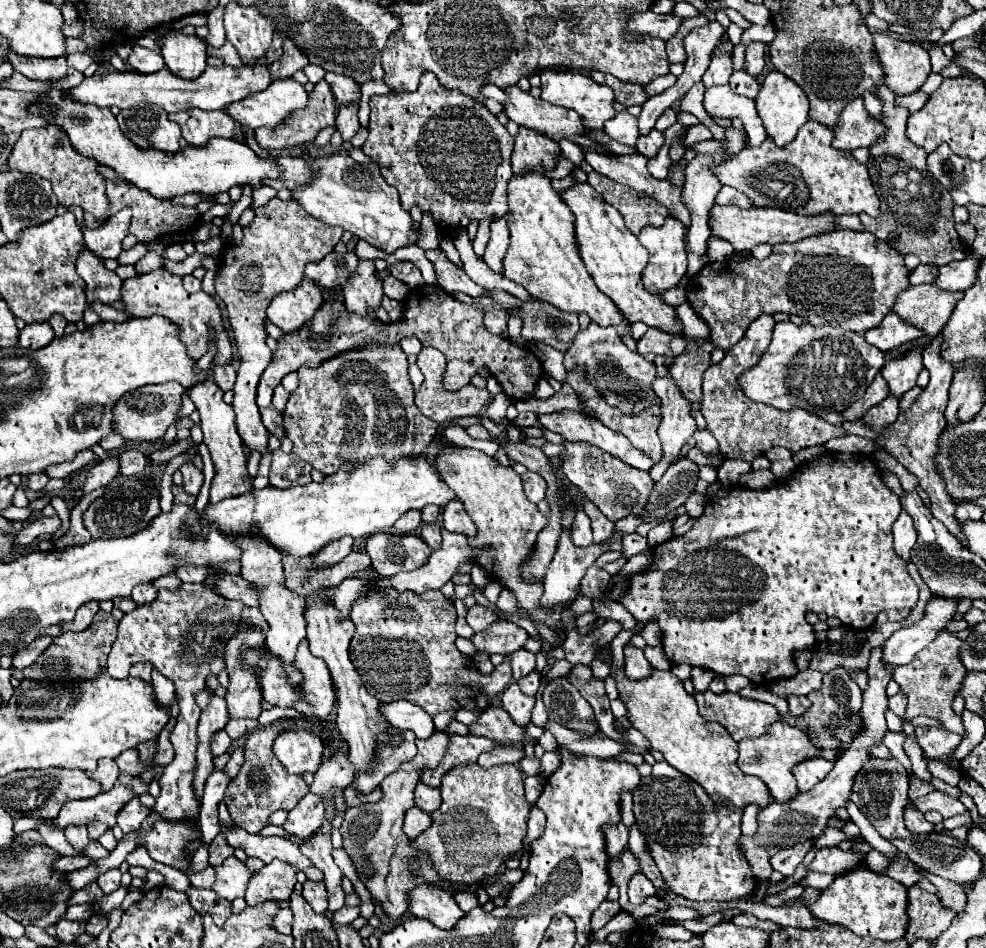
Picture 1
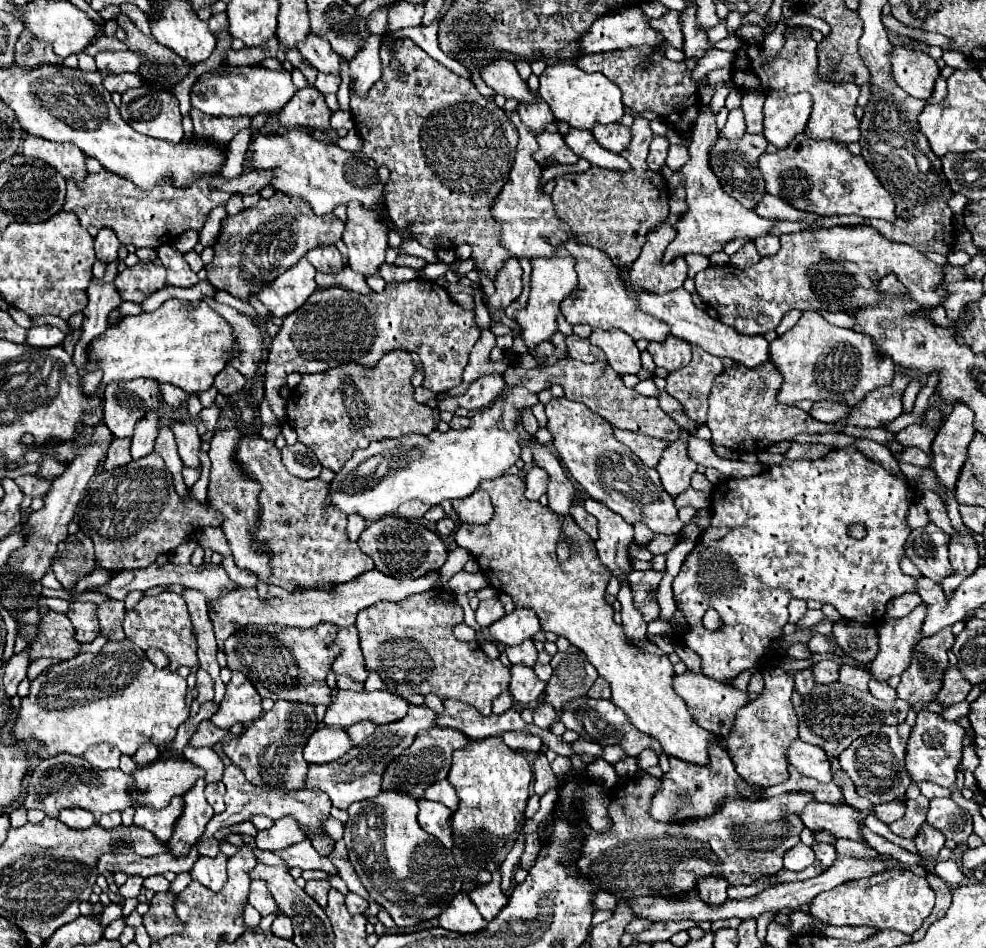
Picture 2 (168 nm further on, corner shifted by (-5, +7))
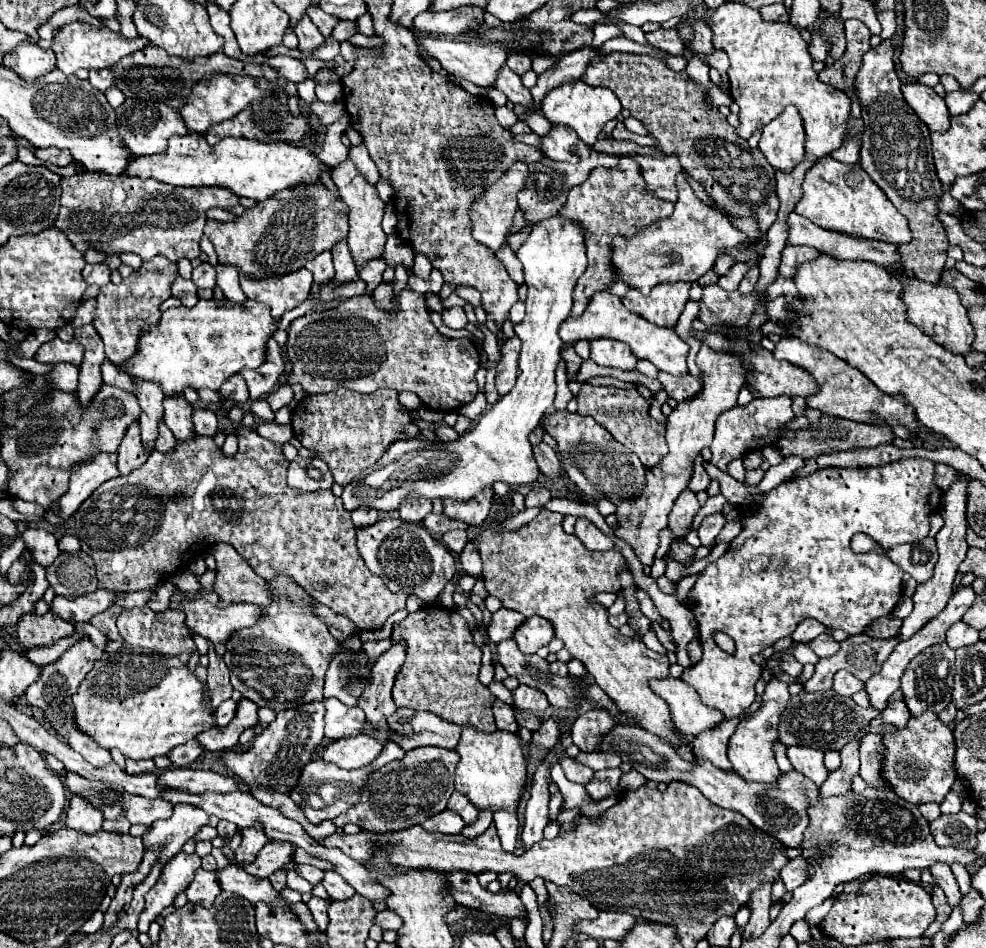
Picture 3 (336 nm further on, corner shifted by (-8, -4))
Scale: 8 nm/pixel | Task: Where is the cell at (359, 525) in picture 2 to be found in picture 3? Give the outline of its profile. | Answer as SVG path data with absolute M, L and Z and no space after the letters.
M360 508L360 510L354 510L352 512L352 522L356 528L366 528L370 524L374 524L378 518L376 510L368 510L368 508Z

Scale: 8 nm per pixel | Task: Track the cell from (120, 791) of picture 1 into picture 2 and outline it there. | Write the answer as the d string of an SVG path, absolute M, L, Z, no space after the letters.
M159 757L157 761L139 767L133 773L133 777L137 787L137 791L133 791L133 797L139 799L143 805L159 809L159 807L165 807L165 803L169 803L169 799L173 799L175 795L183 795L185 791L189 791L189 787L193 787L197 779L205 777L205 769L193 765L183 757Z

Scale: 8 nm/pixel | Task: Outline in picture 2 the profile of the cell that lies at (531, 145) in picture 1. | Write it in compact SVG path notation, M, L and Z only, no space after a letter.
M537 95L537 101L535 103L519 103L517 105L517 113L521 117L521 121L537 135L537 133L543 133L543 127L547 123L551 123L555 117L549 109L549 105Z

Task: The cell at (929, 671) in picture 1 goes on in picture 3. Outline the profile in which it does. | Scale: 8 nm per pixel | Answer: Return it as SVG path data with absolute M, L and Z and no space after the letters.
M832 690L826 692L800 692L796 698L790 700L790 708L784 710L780 720L780 742L784 746L810 746L818 750L842 750L852 738L862 734L862 728L870 724L874 718L880 716L880 710L868 706L858 706L852 698L844 698Z

